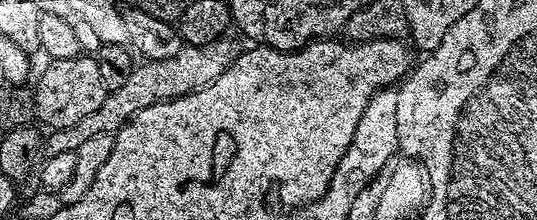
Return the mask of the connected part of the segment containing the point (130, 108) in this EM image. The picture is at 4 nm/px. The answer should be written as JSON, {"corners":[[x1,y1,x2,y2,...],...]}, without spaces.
{"corners":[[226,36,219,40,211,40,211,44,202,46,182,45,181,50,171,60,155,60,154,62,145,60,134,65,131,76,127,76,126,82,120,88,108,91,103,104,95,108,95,112,83,116,83,120,71,124,71,128,52,131,44,139,44,153,48,157,55,157,60,153,75,152,79,144,84,144,90,136,113,134,120,130,136,114,143,112,143,108,151,108,160,102,170,102,207,88,215,80,219,80,219,76,223,76,223,72,227,72,231,64,237,62,237,57,241,53,243,53,243,46,240,46,233,36]]}

